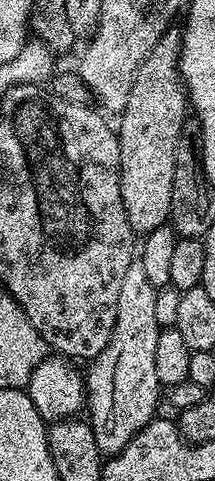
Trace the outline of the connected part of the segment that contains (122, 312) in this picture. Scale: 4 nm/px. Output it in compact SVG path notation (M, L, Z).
M139 260L126 268L122 289L118 292L112 339L97 358L91 359L88 374L86 370L86 418L104 456L122 452L122 448L126 448L126 444L157 417L156 405L162 402L162 387L158 371L154 369L154 352L162 329L154 313L157 289L150 284Z

